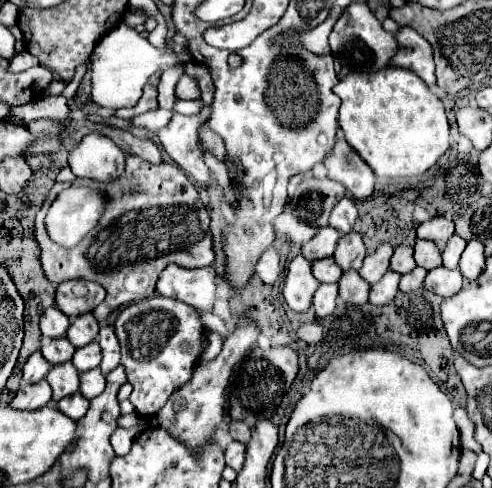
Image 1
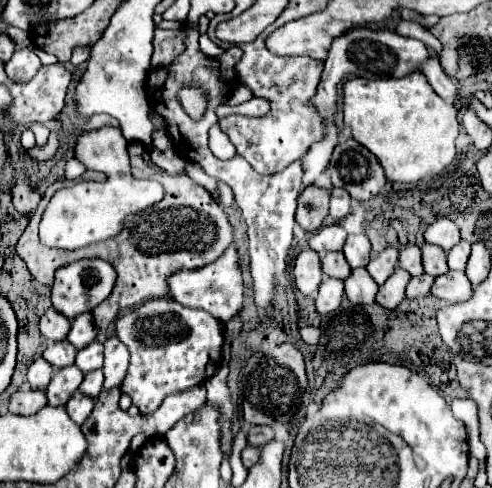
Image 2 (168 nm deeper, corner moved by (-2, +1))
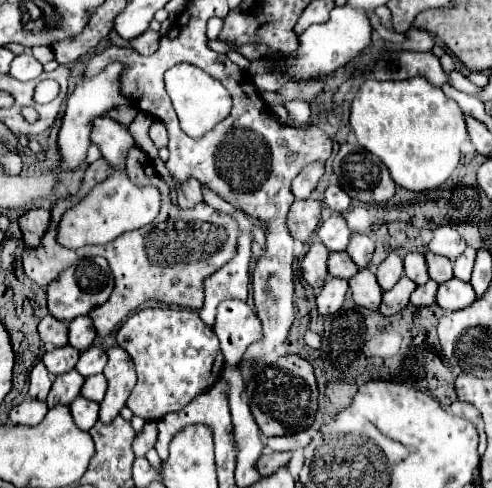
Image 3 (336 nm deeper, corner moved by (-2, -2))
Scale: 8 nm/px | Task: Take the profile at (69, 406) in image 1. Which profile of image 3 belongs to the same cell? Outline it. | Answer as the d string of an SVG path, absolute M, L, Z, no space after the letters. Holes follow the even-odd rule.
M82 395L70 405L70 413L74 417L74 423L82 431L88 431L98 421L98 409L100 409L100 405L96 401L88 401Z

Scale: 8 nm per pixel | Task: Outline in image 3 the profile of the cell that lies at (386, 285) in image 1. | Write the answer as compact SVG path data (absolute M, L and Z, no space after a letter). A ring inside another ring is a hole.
M402 275L390 291L384 291L380 313L382 315L394 315L394 313L402 311L408 305L414 287L416 287L416 283L412 279L408 279L406 275Z

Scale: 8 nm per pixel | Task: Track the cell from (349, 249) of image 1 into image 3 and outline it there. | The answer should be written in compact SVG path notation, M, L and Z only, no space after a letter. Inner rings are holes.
M354 233L354 235L350 237L350 243L348 243L346 253L350 255L350 259L352 259L360 269L368 267L370 259L372 259L372 253L374 253L374 241L372 241L372 237Z

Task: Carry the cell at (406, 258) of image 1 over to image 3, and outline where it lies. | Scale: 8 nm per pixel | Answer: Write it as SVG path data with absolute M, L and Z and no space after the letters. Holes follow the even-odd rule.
M408 253L404 257L404 271L418 285L422 285L422 283L426 283L430 279L428 271L426 271L426 261L424 261L422 253Z

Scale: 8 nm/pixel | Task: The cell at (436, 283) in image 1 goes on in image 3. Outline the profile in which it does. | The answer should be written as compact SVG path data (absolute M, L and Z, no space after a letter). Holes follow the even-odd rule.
M452 277L446 283L438 285L438 295L436 295L436 303L446 309L446 311L456 311L456 309L464 309L468 305L472 305L476 299L476 293L472 289L470 283L460 281L456 277Z

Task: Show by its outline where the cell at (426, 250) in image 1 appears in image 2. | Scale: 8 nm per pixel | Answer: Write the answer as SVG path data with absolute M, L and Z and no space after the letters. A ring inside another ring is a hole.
M424 244L422 246L422 264L424 264L424 272L430 276L440 276L440 274L448 272L446 252L440 246Z

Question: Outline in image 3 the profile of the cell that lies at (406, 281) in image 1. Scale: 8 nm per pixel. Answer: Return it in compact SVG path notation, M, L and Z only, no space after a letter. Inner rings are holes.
M428 281L424 285L418 285L410 297L410 303L414 307L426 307L426 305L436 303L436 289L438 289L436 281Z

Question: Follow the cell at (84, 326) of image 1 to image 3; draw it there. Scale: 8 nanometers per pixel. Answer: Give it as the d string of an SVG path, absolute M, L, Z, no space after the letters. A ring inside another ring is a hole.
M88 315L86 317L76 317L74 321L70 321L68 329L70 329L70 345L74 345L80 353L86 351L96 337L92 319Z

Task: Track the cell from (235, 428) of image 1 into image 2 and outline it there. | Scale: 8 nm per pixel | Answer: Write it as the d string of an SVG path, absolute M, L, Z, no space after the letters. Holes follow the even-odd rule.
M252 426L248 430L248 442L252 446L264 446L270 440L274 440L274 430L270 426Z

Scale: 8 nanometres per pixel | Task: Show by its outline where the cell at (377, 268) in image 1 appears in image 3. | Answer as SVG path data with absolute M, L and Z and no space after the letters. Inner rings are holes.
M390 253L390 255L378 265L378 271L376 271L378 285L382 287L382 291L388 291L390 287L394 287L396 281L402 277L402 273L404 273L402 257L398 257L396 253Z

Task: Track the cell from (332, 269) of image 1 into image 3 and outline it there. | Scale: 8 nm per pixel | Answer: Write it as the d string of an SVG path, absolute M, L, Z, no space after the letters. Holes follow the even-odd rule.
M342 251L342 253L330 253L330 257L328 257L328 273L330 273L332 277L350 279L356 271L358 271L358 267L356 267L356 263L346 255L346 251Z

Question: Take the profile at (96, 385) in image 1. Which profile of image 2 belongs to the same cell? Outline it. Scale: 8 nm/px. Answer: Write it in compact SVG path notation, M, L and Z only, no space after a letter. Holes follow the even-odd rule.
M94 370L90 374L84 376L84 382L80 384L80 390L90 396L90 398L98 398L98 394L102 392L102 382L104 382L104 376L102 376L102 370Z

